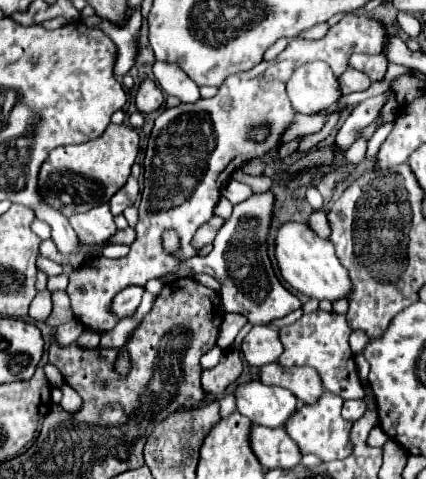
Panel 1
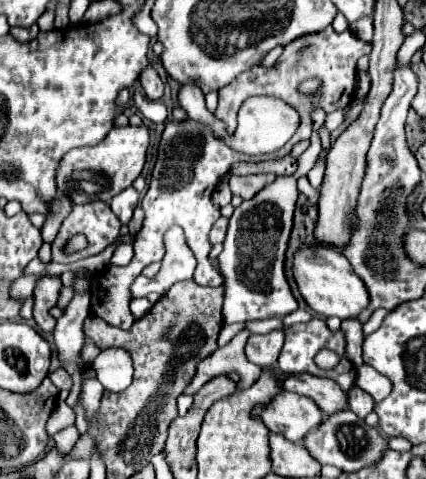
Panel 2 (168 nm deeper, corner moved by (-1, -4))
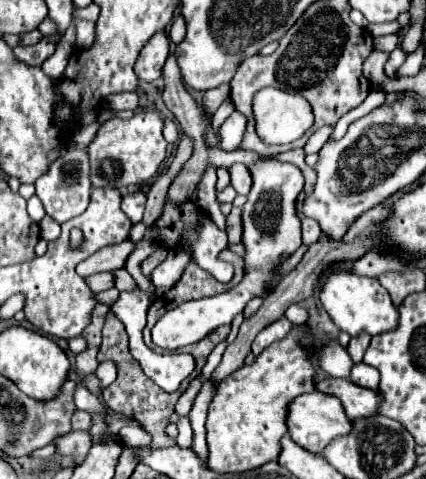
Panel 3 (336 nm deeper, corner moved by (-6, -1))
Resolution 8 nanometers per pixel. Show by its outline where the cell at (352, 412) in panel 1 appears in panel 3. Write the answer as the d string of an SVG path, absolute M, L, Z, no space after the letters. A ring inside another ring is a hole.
M360 362L360 364L354 364L352 368L352 374L350 374L350 380L358 386L364 386L364 388L372 388L372 390L378 390L378 384L380 384L380 374L376 372L376 368Z

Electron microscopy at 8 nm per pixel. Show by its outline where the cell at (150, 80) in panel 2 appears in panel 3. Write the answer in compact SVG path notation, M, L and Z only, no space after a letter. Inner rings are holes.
M160 30L140 50L140 56L138 56L136 66L134 66L136 76L140 80L144 80L144 82L156 82L156 80L160 80L162 66L164 66L164 60L168 58L168 54L170 54L168 32Z

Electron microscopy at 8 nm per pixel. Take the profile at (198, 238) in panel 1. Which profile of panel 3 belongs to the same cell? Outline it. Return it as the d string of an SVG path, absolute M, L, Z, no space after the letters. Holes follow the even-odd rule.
M232 208L230 216L226 218L228 224L228 240L232 244L242 242L242 208Z

